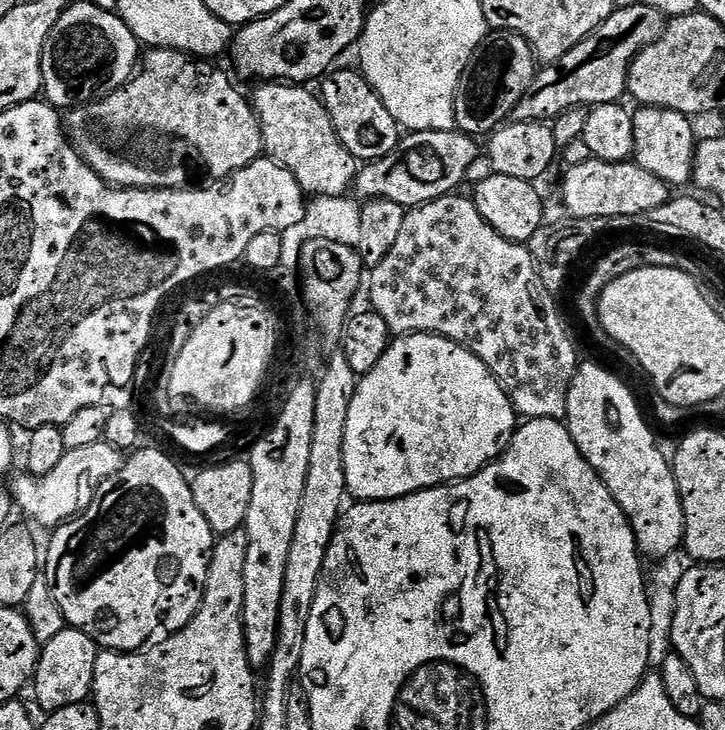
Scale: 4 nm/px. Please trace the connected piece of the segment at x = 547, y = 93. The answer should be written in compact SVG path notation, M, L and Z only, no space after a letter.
M638 2L634 6L617 8L591 32L570 54L566 54L558 62L541 67L536 80L518 102L514 116L516 120L539 120L552 122L563 112L571 112L574 108L589 110L597 104L614 104L628 90L628 71L642 49L650 46L664 32L666 18L658 10L654 10L646 2Z

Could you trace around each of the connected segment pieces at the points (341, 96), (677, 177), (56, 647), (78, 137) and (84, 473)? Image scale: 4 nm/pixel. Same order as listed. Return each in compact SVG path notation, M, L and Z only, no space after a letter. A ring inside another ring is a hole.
M359 71L335 72L323 77L322 99L330 114L330 122L334 122L334 130L342 146L350 150L350 154L357 162L386 158L386 154L393 152L400 144L400 125L390 114L390 110L382 106L382 98L378 98L376 91L368 85L366 78L361 76Z
M637 107L632 112L634 122L634 162L642 170L650 170L654 178L662 178L670 186L688 184L692 178L692 158L696 153L698 135L692 129L693 121L681 112L669 108Z
M67 626L60 634L42 644L34 677L36 700L40 703L41 713L62 710L62 706L74 706L74 702L82 702L91 697L97 651L98 645L86 634L82 634L82 630Z
M153 48L145 51L142 56L142 67L126 86L114 90L109 96L101 96L87 104L81 104L67 113L66 131L73 148L103 180L118 188L165 188L182 192L189 185L196 186L201 182L225 180L230 174L250 166L250 162L261 159L264 152L264 139L260 129L260 120L256 117L256 109L252 107L249 97L243 96L228 81L226 73L219 72L218 69L211 68L208 64L211 63L200 58L189 58L185 53L175 52L169 48Z
M105 439L99 440L94 442L94 446L68 450L62 462L58 462L58 466L54 466L50 474L42 477L31 474L23 474L24 476L20 477L17 475L11 481L10 495L15 507L19 511L21 508L33 520L33 525L41 524L42 527L48 528L47 530L55 530L87 510L102 482L114 475L123 466L125 459L125 453L121 449L110 446Z

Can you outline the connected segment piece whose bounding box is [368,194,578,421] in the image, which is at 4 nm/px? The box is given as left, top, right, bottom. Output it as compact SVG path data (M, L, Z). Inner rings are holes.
M460 195L443 196L437 200L431 200L428 204L405 211L402 231L398 233L398 242L394 244L394 250L390 250L390 254L371 269L372 285L368 288L369 294L372 295L371 307L382 318L386 318L386 326L392 331L393 337L399 338L411 336L413 332L425 332L431 336L441 336L470 350L474 358L482 358L482 362L486 362L486 366L492 371L497 382L508 391L512 405L516 407L521 417L530 420L550 418L563 421L568 414L568 395L578 367L578 359L576 360L576 348L572 345L567 330L564 329L564 320L560 317L559 310L556 309L556 300L552 297L555 296L553 289L547 288L542 282L531 251L525 245L502 238L502 234L498 234L498 230L494 230L494 226L490 226L486 218L482 218L482 214L478 214L475 199L468 197L467 200L466 197Z

